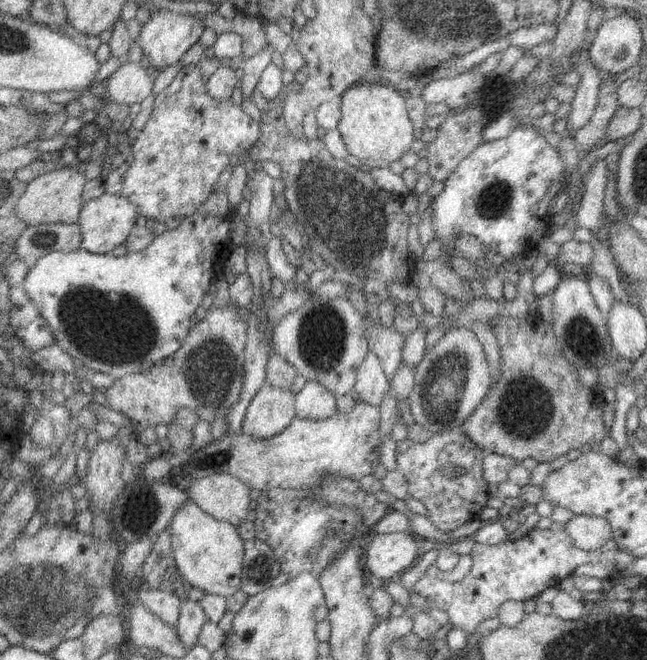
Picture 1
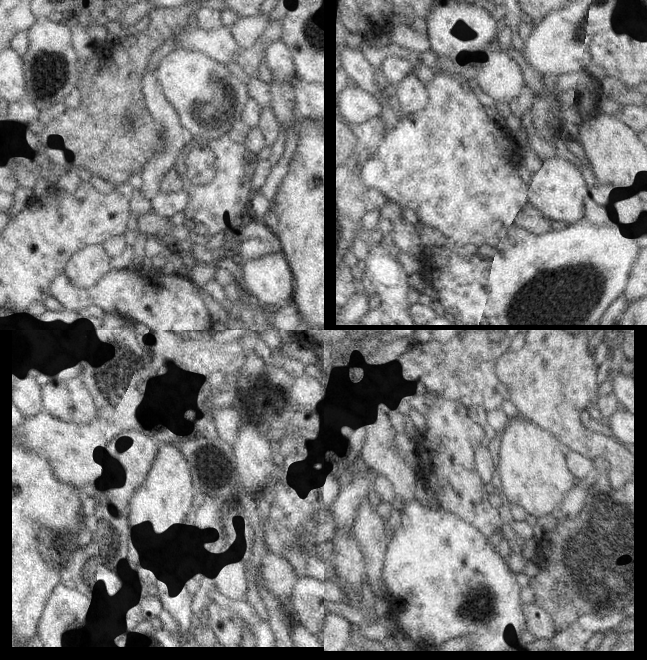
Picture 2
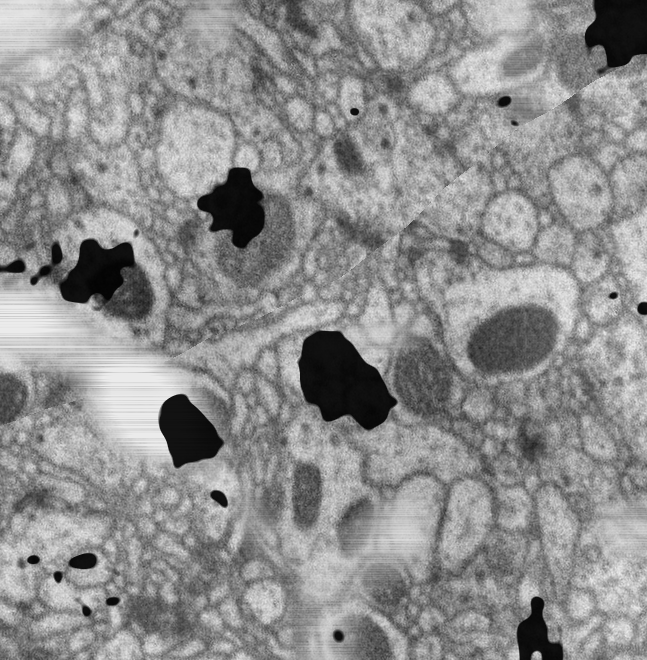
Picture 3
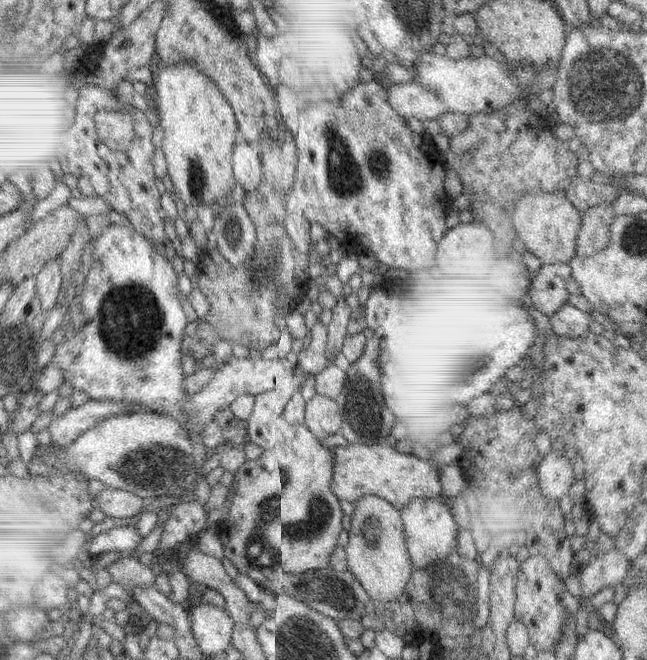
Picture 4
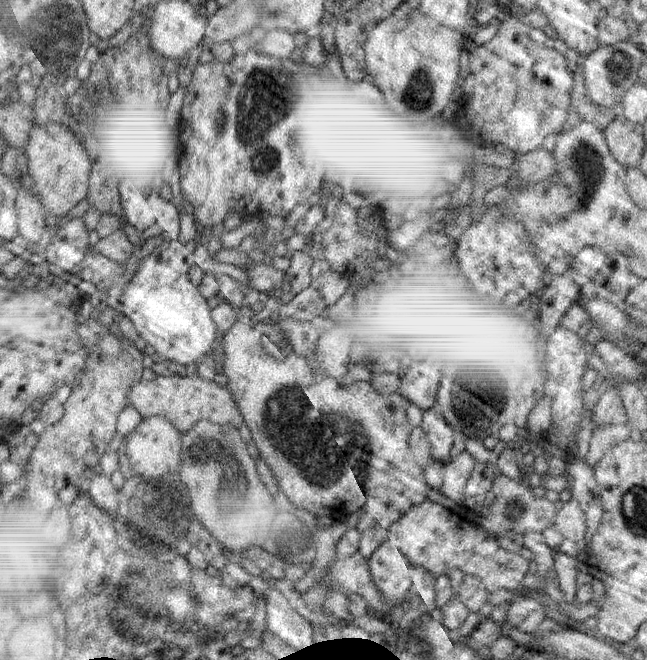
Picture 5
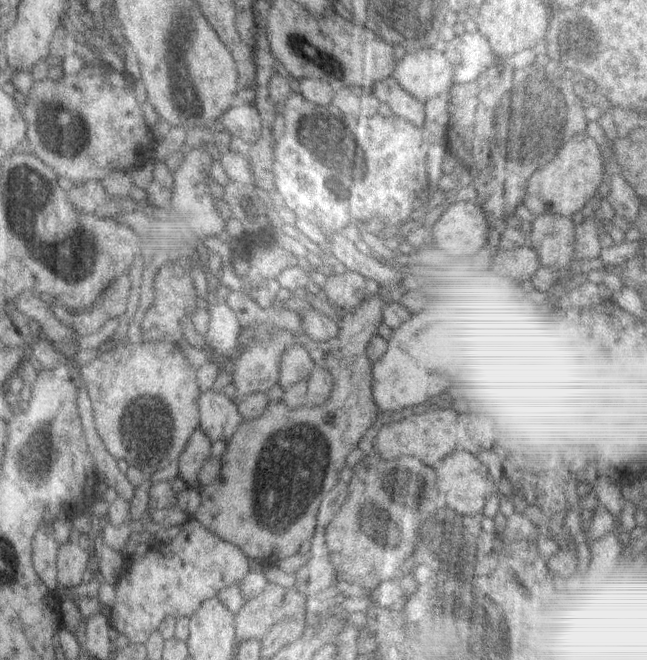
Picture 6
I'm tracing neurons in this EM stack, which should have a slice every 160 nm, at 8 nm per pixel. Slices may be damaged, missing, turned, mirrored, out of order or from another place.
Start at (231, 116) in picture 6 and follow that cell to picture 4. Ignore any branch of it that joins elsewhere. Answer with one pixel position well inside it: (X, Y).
(246, 167)

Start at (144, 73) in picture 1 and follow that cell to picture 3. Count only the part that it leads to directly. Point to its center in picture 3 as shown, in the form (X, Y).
(431, 93)

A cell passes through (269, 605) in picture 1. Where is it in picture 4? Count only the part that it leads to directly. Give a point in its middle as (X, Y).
(307, 645)

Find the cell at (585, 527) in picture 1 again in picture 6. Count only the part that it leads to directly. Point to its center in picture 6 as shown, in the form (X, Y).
(72, 559)

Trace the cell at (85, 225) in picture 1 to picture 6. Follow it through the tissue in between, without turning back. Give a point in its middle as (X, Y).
(459, 230)

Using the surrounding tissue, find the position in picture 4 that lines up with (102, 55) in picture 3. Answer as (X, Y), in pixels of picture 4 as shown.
(110, 63)

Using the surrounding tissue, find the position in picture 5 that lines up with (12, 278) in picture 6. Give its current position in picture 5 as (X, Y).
(611, 237)

